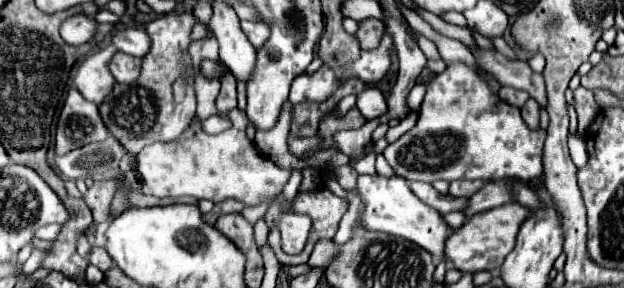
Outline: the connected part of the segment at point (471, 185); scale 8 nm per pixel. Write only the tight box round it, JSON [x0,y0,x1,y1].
[449,180,485,198]

